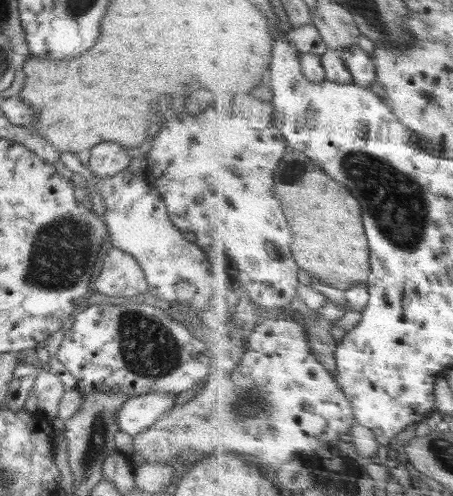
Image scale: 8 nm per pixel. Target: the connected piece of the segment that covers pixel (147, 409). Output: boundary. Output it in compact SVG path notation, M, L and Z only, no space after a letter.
M150 392L126 399L116 414L117 430L134 436L154 424L156 419L181 398L172 394Z

